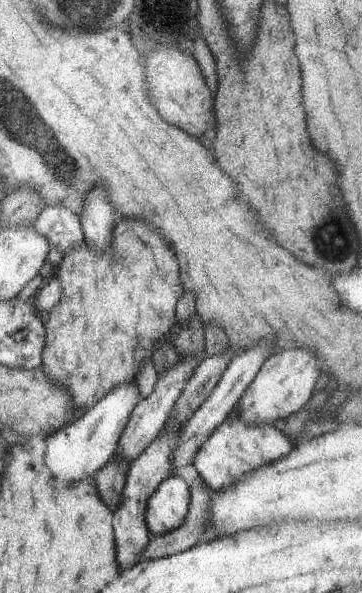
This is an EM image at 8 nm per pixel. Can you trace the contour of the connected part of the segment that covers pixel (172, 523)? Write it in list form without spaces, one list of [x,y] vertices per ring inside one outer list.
[[[180,476],[163,480],[151,495],[145,511],[145,522],[151,536],[177,530],[187,516],[189,502],[189,487]]]

